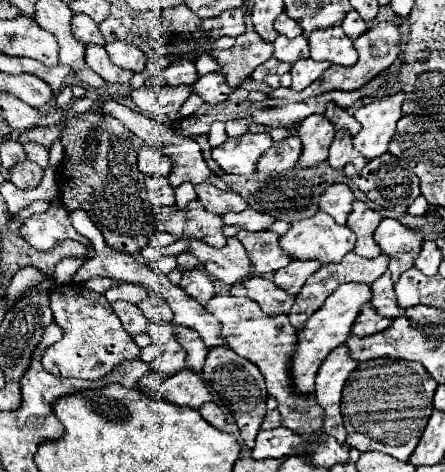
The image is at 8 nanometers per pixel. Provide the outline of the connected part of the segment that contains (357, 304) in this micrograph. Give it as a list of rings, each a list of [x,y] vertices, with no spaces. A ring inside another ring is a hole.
[[[344,283],[324,301],[324,305],[298,331],[298,345],[294,347],[294,353],[290,357],[290,375],[294,381],[294,389],[298,389],[298,393],[314,393],[314,377],[320,363],[326,359],[326,355],[332,349],[336,349],[346,341],[346,337],[350,335],[350,327],[360,313],[360,307],[368,303],[370,297],[372,293],[368,285]]]

